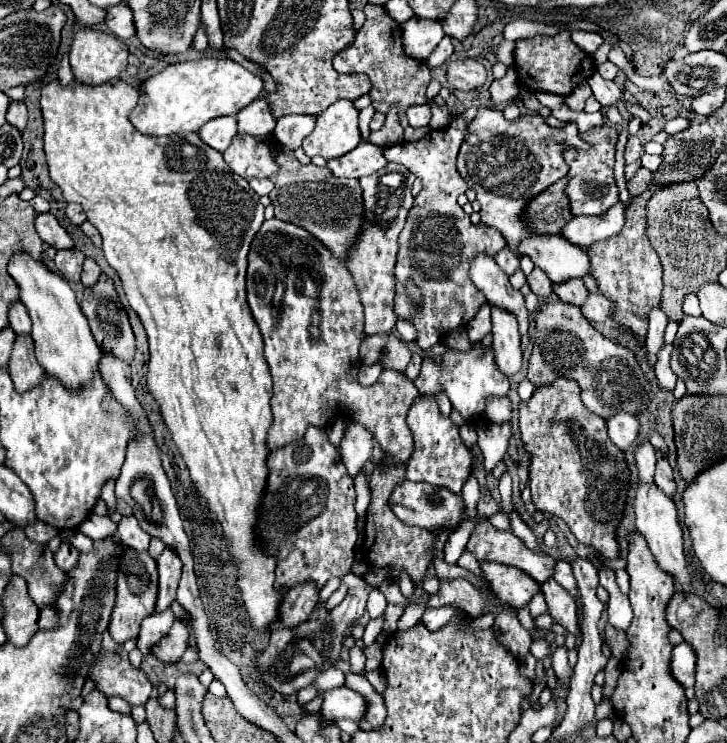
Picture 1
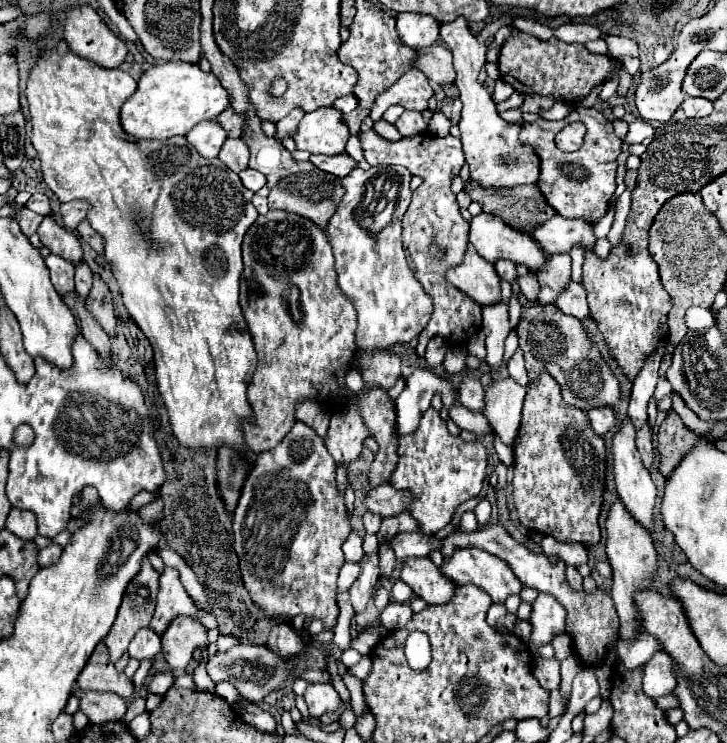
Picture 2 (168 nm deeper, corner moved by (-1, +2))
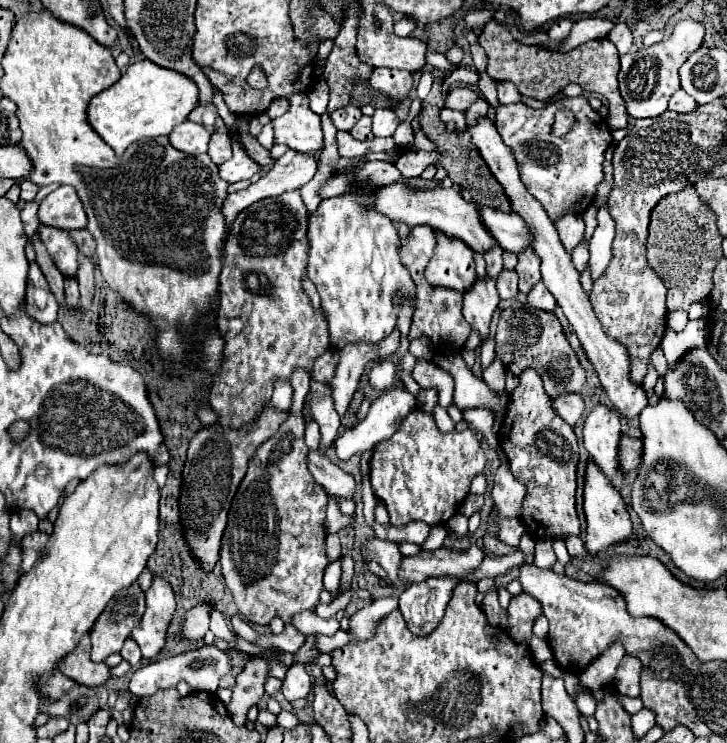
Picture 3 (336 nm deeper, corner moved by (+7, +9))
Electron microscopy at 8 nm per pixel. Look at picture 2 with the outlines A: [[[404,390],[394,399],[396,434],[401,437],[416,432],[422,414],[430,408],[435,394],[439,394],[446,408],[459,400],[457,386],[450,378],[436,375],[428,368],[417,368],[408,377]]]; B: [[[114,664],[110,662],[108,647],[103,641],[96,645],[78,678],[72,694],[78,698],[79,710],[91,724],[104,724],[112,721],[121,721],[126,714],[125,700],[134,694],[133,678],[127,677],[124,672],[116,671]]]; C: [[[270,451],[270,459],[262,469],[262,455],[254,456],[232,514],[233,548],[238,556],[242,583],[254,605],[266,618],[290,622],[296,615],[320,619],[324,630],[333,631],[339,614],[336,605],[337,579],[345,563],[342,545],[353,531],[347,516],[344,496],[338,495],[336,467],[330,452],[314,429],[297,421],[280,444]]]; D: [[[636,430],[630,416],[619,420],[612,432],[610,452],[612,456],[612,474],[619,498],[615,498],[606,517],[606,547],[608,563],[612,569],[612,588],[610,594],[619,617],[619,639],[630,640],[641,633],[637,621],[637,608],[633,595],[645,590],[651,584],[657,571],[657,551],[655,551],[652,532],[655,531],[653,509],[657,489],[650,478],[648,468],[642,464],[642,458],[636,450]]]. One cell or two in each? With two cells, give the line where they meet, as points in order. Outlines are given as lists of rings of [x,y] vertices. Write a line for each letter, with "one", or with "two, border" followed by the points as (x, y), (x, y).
A: one
B: two, border (76, 685), (84, 690), (114, 692), (125, 699)
C: one
D: two, border (618, 498), (622, 501), (625, 508), (651, 532)

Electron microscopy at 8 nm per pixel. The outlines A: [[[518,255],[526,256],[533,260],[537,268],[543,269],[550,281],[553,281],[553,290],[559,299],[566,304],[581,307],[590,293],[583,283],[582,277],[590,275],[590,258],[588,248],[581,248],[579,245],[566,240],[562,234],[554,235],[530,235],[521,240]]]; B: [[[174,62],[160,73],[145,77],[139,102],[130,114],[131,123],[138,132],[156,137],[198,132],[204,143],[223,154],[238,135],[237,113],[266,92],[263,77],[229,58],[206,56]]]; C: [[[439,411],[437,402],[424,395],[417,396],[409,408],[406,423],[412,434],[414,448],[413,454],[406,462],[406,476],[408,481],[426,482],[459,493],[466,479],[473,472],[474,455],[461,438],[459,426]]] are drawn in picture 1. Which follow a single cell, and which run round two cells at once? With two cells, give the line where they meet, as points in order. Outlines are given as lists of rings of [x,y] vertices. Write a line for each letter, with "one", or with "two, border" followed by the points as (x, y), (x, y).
A: two, border (581, 279), (574, 277), (554, 284)
B: two, border (235, 116), (217, 116), (214, 119), (210, 119), (198, 131)
C: one

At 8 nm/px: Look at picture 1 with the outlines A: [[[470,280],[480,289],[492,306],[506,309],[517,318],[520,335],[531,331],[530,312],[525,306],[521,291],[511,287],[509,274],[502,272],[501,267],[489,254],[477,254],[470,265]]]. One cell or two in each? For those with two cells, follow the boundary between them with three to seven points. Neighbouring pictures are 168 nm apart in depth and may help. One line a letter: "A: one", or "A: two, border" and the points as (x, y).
A: one

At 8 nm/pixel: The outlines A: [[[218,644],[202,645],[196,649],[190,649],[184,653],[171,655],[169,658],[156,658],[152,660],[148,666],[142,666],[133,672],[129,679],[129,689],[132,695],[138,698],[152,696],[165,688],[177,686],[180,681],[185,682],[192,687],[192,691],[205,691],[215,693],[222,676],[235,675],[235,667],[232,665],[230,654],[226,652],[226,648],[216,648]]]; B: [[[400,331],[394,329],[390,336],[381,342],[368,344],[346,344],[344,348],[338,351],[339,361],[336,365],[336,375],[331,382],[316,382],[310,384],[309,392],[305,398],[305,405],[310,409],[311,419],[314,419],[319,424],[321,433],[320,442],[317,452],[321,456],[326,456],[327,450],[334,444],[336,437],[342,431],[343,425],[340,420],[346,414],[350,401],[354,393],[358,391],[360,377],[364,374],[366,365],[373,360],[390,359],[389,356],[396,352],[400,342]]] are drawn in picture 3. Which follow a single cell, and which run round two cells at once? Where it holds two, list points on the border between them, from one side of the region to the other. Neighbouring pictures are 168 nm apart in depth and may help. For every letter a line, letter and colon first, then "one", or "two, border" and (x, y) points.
A: one
B: two, border (329, 382), (334, 409), (341, 417)

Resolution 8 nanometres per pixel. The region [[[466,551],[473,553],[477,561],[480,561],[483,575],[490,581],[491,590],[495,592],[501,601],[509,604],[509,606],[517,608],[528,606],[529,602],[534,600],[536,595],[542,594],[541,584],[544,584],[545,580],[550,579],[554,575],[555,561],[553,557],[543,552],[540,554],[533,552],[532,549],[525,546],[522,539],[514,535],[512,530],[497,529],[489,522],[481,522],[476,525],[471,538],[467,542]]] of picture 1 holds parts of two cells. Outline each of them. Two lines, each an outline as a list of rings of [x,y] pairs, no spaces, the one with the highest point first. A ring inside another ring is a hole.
[[[481,522],[476,525],[471,538],[467,542],[466,551],[473,553],[473,556],[480,562],[495,562],[501,565],[517,567],[521,572],[527,573],[538,584],[544,584],[545,580],[554,575],[555,561],[546,553],[535,553],[525,546],[522,539],[516,537],[512,530],[500,530],[489,522]]]
[[[480,562],[480,565],[483,575],[490,581],[491,590],[509,606],[526,607],[536,595],[542,594],[541,584],[517,567],[495,562]]]

